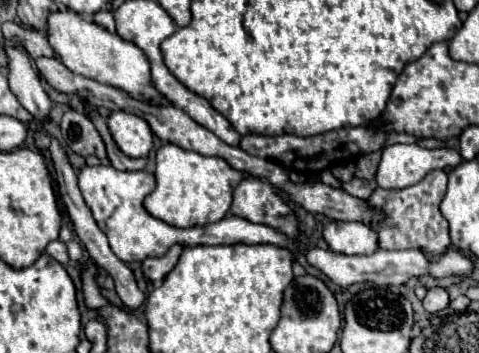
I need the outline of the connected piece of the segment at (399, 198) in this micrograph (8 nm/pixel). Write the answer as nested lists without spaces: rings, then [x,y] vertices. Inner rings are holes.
[[[432,170],[426,174],[418,184],[402,188],[402,190],[384,190],[376,188],[368,202],[386,214],[386,220],[376,226],[378,244],[384,250],[404,250],[416,248],[422,250],[426,256],[440,256],[450,246],[448,236],[448,222],[440,212],[440,202],[446,196],[448,176],[444,170]]]

